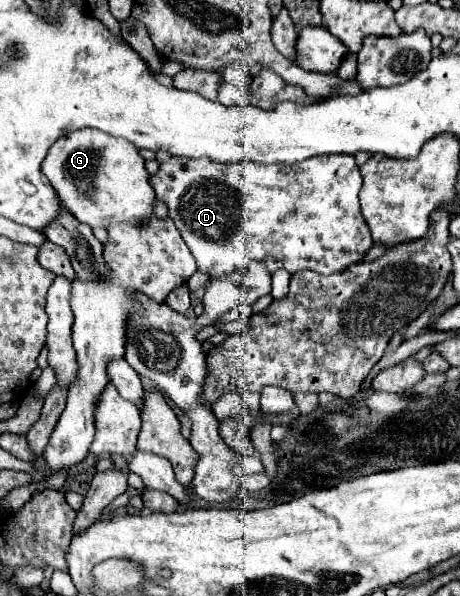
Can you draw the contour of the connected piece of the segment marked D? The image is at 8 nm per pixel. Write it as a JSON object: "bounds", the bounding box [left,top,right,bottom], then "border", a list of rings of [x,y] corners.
{"bounds":[149,153,373,277],"border":[[[331,153],[286,164],[269,163],[267,167],[263,163],[245,161],[219,165],[205,157],[171,157],[161,163],[159,171],[151,175],[149,181],[157,193],[157,199],[169,207],[169,217],[197,259],[199,271],[205,271],[211,277],[243,271],[251,261],[265,261],[271,273],[283,267],[291,275],[303,269],[331,275],[335,271],[343,271],[351,263],[363,261],[367,251],[373,247],[373,241],[359,209],[359,189],[363,185],[363,177],[355,157],[349,153]]]}

